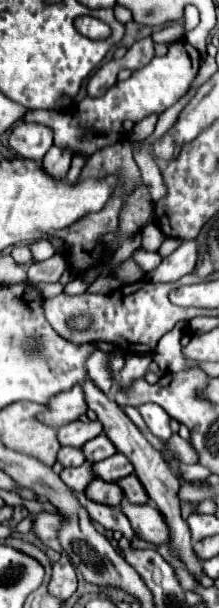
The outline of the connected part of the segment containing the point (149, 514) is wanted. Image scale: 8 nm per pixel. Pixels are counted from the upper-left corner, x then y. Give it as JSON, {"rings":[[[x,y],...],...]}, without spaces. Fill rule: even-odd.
{"rings":[[[122,502],[120,510],[124,512],[124,516],[128,516],[138,538],[152,544],[170,544],[168,526],[152,502],[146,502],[146,504]]]}

